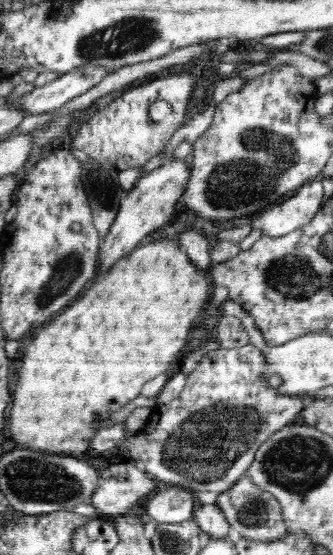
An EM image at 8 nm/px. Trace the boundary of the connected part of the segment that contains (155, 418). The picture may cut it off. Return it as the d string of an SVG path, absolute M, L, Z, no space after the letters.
M255 345L209 351L186 376L186 384L179 397L152 408L147 425L127 439L124 453L163 486L171 483L171 486L217 494L228 491L246 473L262 443L281 428L298 423L301 411L314 401L311 398L287 396L269 386L263 378L265 367L267 362L264 354Z

